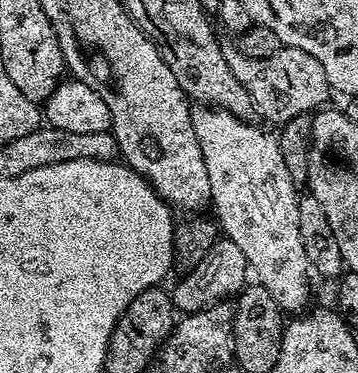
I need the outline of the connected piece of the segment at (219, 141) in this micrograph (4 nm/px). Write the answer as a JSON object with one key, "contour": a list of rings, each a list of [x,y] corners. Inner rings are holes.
{"contour":[[[195,105],[190,115],[196,140],[200,140],[200,152],[204,152],[212,214],[221,233],[230,238],[232,244],[240,248],[240,252],[244,252],[247,267],[252,271],[253,277],[254,274],[258,277],[255,278],[257,285],[263,286],[268,291],[282,311],[305,311],[306,301],[310,298],[310,286],[306,283],[306,277],[311,277],[311,262],[305,255],[304,243],[300,238],[298,211],[300,194],[288,174],[287,165],[284,164],[279,139],[274,134],[272,136],[268,131],[253,126],[255,124],[253,121],[237,118],[226,110],[212,106]]]}

